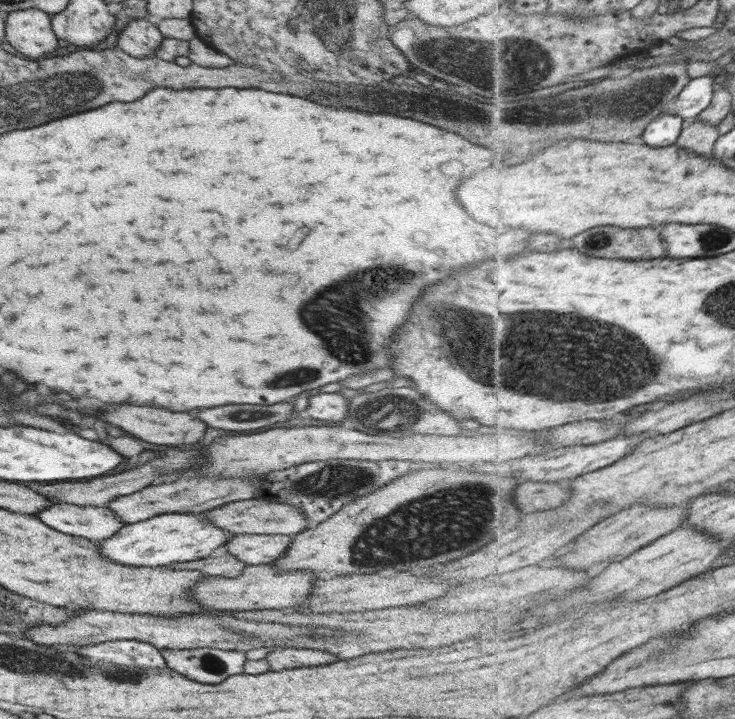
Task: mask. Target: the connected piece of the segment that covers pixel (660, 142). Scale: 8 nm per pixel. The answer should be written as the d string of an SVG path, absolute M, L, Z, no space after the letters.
M662 112L645 129L642 138L645 144L653 148L675 145L684 130L681 126L683 126L682 116Z

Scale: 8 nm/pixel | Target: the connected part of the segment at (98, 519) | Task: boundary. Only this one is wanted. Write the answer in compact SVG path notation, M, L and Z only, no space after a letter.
M53 504L37 514L41 522L57 532L78 536L94 543L111 538L125 524L104 506L73 506Z

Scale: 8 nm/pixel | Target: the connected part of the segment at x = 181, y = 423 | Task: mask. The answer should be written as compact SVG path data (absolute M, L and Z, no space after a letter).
M121 404L115 406L113 410L107 410L103 414L103 418L107 422L111 422L113 426L121 428L123 432L145 440L149 444L163 444L163 446L179 446L179 444L195 444L203 438L205 432L205 424L191 418L185 412L169 412L163 408L151 408L151 406L131 406L131 404Z

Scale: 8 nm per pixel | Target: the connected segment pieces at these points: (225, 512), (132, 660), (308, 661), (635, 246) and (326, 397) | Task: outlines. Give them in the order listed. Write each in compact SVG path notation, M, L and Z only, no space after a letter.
M261 498L228 502L212 510L201 512L201 517L205 517L215 527L229 531L231 535L294 535L305 530L308 524L299 508Z
M110 640L67 648L83 660L83 666L114 664L122 670L125 668L125 671L130 671L132 666L142 670L161 670L166 667L159 648L138 640Z
M291 647L274 648L263 658L271 671L328 665L337 662L340 654L329 654L319 650L295 649Z
M593 228L593 232L581 232L581 236L575 238L575 248L589 256L597 258L627 258L627 260L649 260L649 258L661 258L665 256L665 242L659 240L657 234L651 234L651 230L633 230L633 228Z
M318 393L309 395L307 407L303 414L315 420L343 420L349 418L347 407L349 398L345 398L339 393Z

